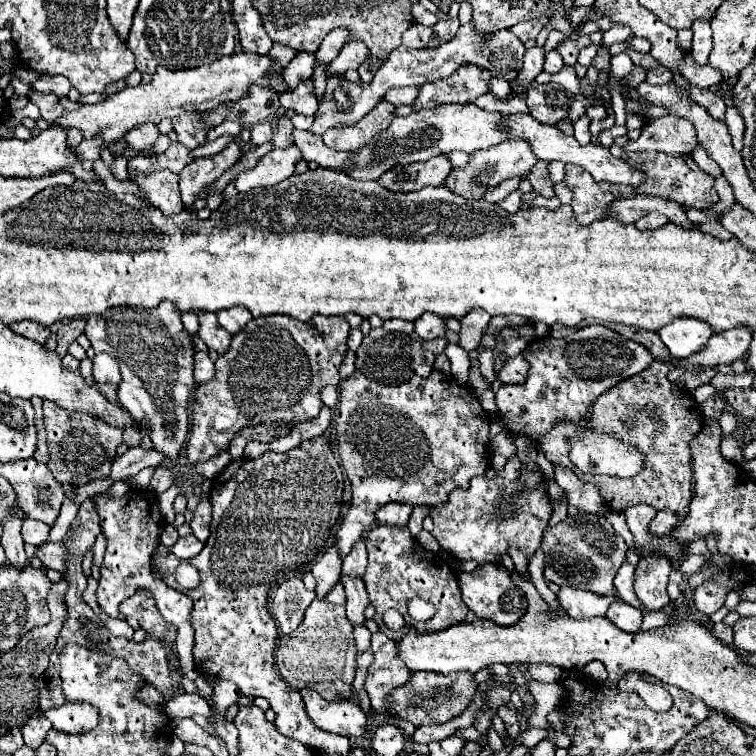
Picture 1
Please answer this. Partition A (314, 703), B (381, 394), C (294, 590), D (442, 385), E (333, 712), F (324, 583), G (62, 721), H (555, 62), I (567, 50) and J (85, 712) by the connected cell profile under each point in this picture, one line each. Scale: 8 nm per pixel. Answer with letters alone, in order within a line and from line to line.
A E
B D
C
F
G J
H
I

